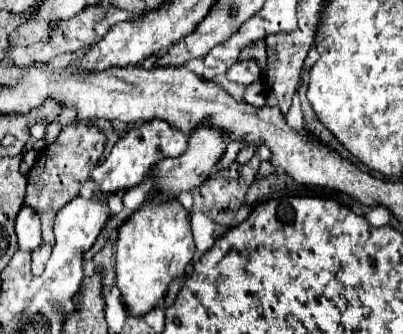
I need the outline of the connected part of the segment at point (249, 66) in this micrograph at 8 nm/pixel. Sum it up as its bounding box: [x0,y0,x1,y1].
[226,58,260,86]

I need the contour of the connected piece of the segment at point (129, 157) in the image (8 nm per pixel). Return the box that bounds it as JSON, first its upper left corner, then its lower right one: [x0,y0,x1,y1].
[92,118,188,198]

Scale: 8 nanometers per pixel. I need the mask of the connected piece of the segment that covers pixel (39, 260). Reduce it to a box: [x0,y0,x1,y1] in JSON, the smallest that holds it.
[32,246,50,276]

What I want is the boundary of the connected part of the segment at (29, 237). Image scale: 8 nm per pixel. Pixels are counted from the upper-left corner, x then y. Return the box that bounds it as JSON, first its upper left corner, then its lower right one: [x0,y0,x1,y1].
[16,206,40,250]

